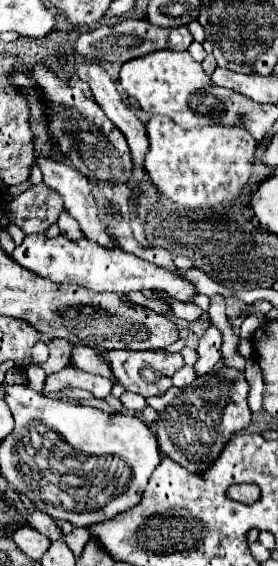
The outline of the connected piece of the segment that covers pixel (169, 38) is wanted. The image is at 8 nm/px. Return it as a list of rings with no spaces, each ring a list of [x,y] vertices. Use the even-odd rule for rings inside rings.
[[[121,20],[115,22],[113,26],[109,24],[101,24],[99,28],[91,30],[91,32],[79,32],[75,44],[71,44],[71,50],[87,60],[95,60],[95,62],[117,62],[117,64],[125,64],[133,58],[145,56],[149,52],[155,50],[187,50],[189,44],[193,42],[193,36],[189,32],[187,26],[181,28],[159,28],[153,26],[147,20]]]

